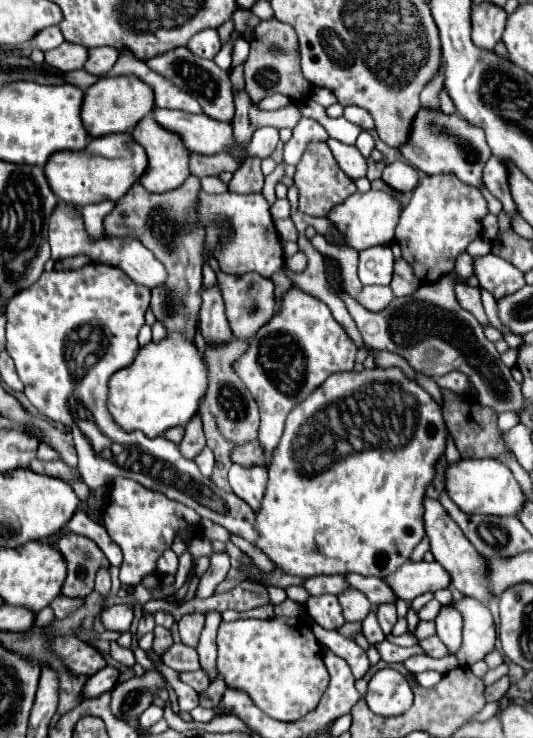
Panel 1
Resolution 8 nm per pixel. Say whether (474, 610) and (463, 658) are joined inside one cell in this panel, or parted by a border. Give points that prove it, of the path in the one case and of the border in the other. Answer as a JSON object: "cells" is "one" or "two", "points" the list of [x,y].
{"cells":"one","points":[[463,652]]}

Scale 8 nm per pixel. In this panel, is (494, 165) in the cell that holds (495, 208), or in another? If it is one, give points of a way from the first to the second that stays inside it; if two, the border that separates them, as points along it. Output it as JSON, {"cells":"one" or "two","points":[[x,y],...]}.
{"cells":"two","points":[[483,185],[486,186],[486,189],[496,199],[502,202],[503,210]]}

